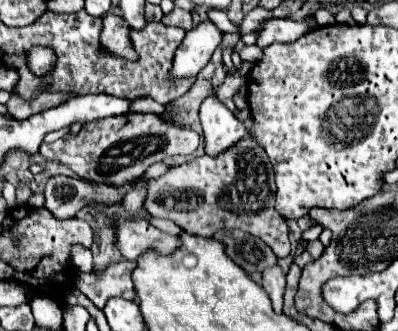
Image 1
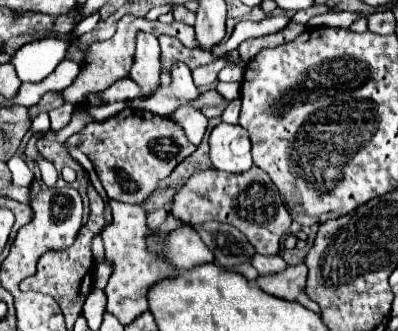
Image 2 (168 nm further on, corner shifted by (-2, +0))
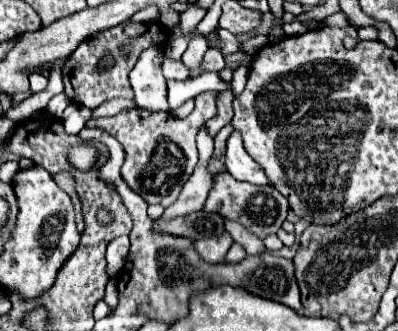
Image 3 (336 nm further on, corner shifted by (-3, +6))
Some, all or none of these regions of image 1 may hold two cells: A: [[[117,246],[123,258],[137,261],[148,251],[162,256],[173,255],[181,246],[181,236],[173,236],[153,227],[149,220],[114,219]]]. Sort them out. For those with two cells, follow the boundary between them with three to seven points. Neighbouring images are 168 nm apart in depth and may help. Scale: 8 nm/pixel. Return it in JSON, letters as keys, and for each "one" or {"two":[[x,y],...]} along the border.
{"A":"one"}

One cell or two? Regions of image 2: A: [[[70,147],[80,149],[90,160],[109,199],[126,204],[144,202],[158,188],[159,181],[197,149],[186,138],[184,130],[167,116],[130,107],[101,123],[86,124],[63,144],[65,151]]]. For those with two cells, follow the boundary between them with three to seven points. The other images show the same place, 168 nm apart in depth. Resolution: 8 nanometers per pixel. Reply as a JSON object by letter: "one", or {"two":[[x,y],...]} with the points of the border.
{"A":"one"}

